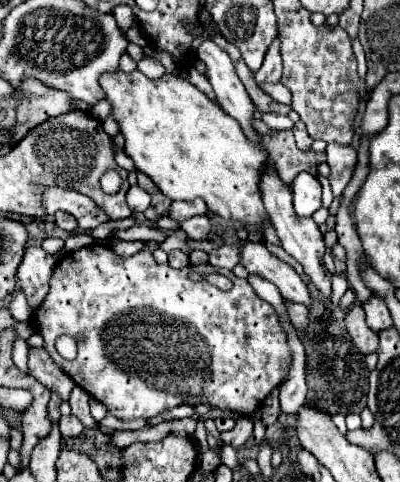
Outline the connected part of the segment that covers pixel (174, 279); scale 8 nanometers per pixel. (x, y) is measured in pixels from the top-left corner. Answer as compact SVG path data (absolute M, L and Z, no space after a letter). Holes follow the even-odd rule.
M92 244L92 246L84 246L76 252L70 252L66 254L54 268L52 272L52 278L50 278L50 292L46 294L46 300L44 304L40 304L40 308L36 308L34 316L32 316L32 326L36 332L42 334L44 338L44 348L46 352L50 354L50 358L58 364L58 368L62 368L66 374L72 376L72 380L84 388L90 396L94 396L96 400L100 400L106 408L108 408L108 414L120 418L120 420L134 420L134 418L154 418L158 414L164 414L180 404L212 404L214 408L232 408L236 410L238 414L250 414L254 412L256 408L262 406L264 398L272 392L272 388L280 386L284 380L286 380L286 374L288 374L288 368L290 368L290 350L286 346L286 334L284 330L280 328L278 324L278 316L274 312L274 308L262 300L248 284L248 280L244 278L238 278L234 276L230 270L226 270L226 276L234 282L232 290L230 292L222 292L218 290L216 286L212 286L206 278L200 280L200 282L194 282L188 274L190 272L198 272L202 276L208 276L212 272L216 272L214 266L210 264L200 264L200 266L188 266L188 268L182 268L182 270L174 270L172 266L168 264L156 264L152 254L148 250L140 250L138 254L130 256L130 258L120 258L110 246L106 244ZM66 334L66 336L72 336L78 344L78 356L74 360L66 360L62 358L58 352L56 352L56 340Z

